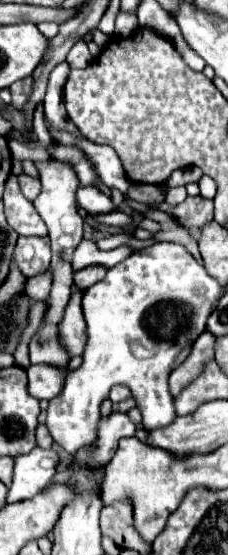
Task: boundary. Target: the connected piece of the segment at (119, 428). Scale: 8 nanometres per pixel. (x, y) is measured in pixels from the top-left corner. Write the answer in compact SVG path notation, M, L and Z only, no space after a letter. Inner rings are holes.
M111 414L109 418L101 418L95 440L97 450L87 464L97 464L97 460L109 460L109 456L113 456L113 448L117 448L117 440L123 436L135 436L135 424L127 418L127 414Z

